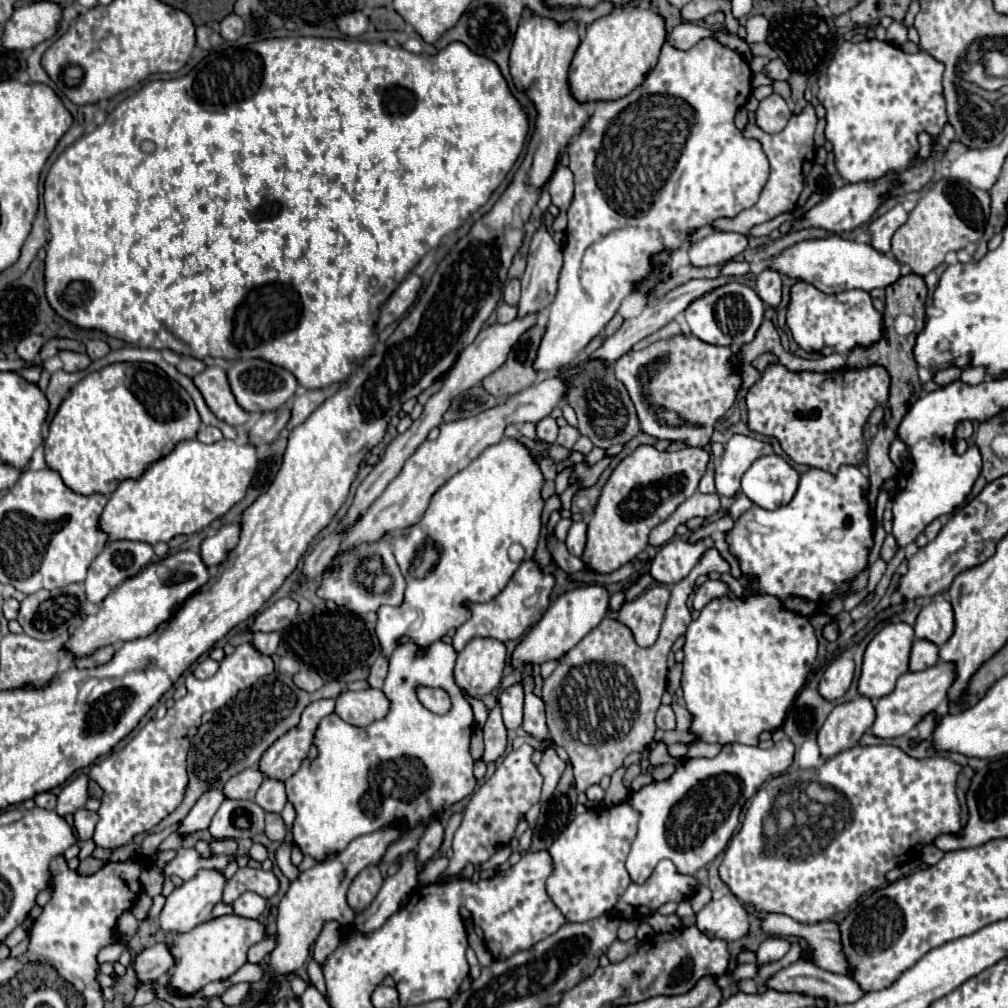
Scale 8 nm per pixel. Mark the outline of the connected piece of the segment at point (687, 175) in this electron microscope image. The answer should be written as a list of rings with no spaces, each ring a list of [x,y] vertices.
[[[705,37],[697,45],[693,45],[689,51],[673,49],[673,45],[665,43],[657,65],[647,75],[643,85],[639,85],[637,89],[633,89],[629,95],[625,95],[621,99],[597,101],[591,121],[583,127],[577,141],[569,145],[569,169],[575,175],[575,199],[567,211],[569,227],[567,227],[567,239],[565,239],[565,249],[563,249],[565,263],[563,263],[561,277],[559,277],[557,297],[549,307],[547,329],[543,333],[543,339],[541,339],[541,345],[537,351],[537,359],[533,363],[533,369],[537,373],[539,371],[557,371],[557,369],[573,363],[575,357],[587,347],[587,343],[605,329],[605,325],[617,313],[619,303],[629,293],[633,293],[633,285],[637,285],[637,281],[641,281],[641,277],[645,277],[645,273],[649,273],[649,253],[657,253],[657,249],[679,249],[685,235],[689,235],[697,227],[711,225],[719,217],[735,217],[737,213],[741,213],[741,209],[749,209],[749,205],[757,203],[757,197],[765,185],[765,177],[769,177],[769,161],[765,161],[765,153],[761,153],[761,145],[757,145],[757,141],[753,141],[753,139],[745,139],[743,133],[733,123],[735,111],[747,103],[749,95],[751,95],[749,63],[737,51],[723,47],[713,37]]]

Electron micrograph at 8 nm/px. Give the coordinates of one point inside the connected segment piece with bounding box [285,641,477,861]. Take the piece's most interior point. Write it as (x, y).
(412, 761)

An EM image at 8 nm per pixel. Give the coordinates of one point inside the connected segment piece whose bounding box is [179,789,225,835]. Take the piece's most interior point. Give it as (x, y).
(199, 818)

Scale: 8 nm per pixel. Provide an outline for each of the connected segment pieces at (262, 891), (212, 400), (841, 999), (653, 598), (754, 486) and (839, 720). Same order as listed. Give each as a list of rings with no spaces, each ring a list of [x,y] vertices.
[[[243,867],[225,885],[225,891],[223,891],[223,899],[221,901],[227,903],[227,905],[231,905],[245,891],[253,891],[253,893],[265,897],[265,899],[271,899],[279,891],[279,879],[275,877],[273,871]]]
[[[207,367],[203,373],[199,373],[195,379],[197,389],[205,397],[209,409],[225,423],[239,427],[249,421],[249,413],[241,409],[229,389],[225,369],[221,367]]]
[[[803,959],[767,977],[765,985],[779,993],[799,993],[829,1003],[853,1003],[857,997],[863,997],[861,989],[847,975],[829,973]]]
[[[655,585],[647,589],[641,597],[631,603],[625,603],[621,611],[609,613],[613,619],[629,625],[637,645],[651,647],[657,637],[665,617],[665,609],[669,603],[671,591],[667,585]]]
[[[779,455],[759,457],[743,475],[741,491],[763,509],[787,505],[797,491],[799,473]]]
[[[855,697],[847,703],[839,703],[827,717],[825,725],[817,733],[821,757],[829,759],[839,751],[853,747],[861,735],[873,725],[875,707],[869,697]]]

